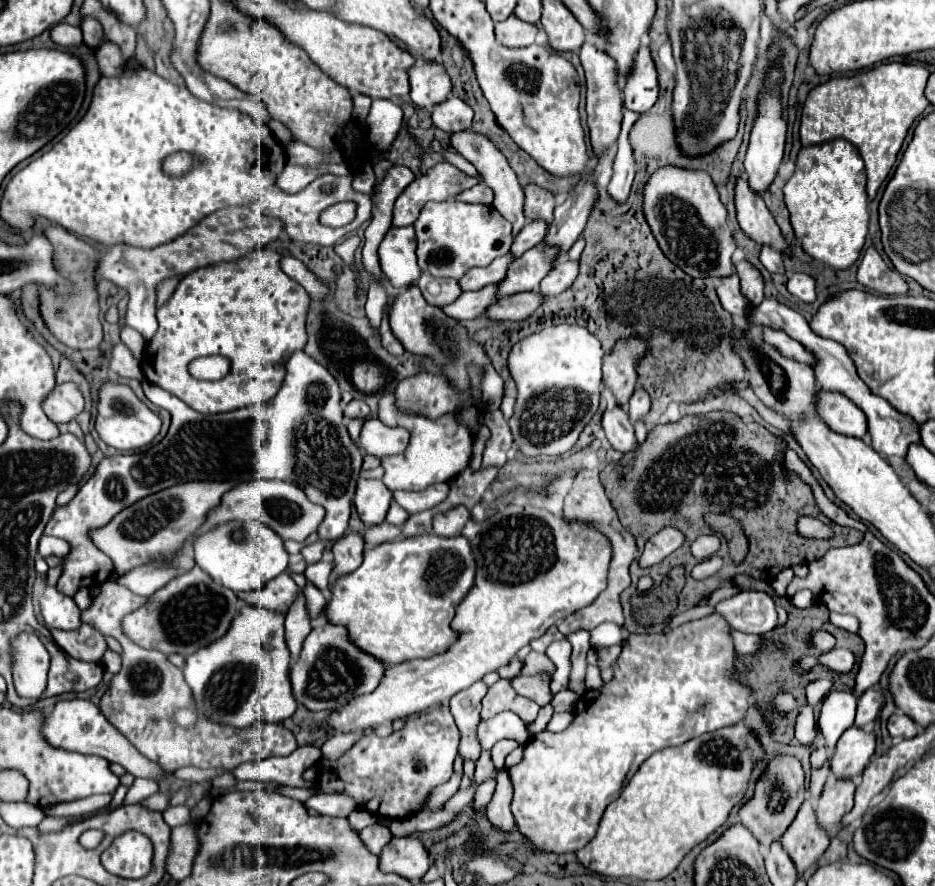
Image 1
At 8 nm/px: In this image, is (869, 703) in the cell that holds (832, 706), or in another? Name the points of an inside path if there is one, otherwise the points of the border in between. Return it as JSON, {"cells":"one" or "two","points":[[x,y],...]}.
{"cells":"two","points":[[854,725],[857,710],[857,701],[859,700],[858,696]]}

